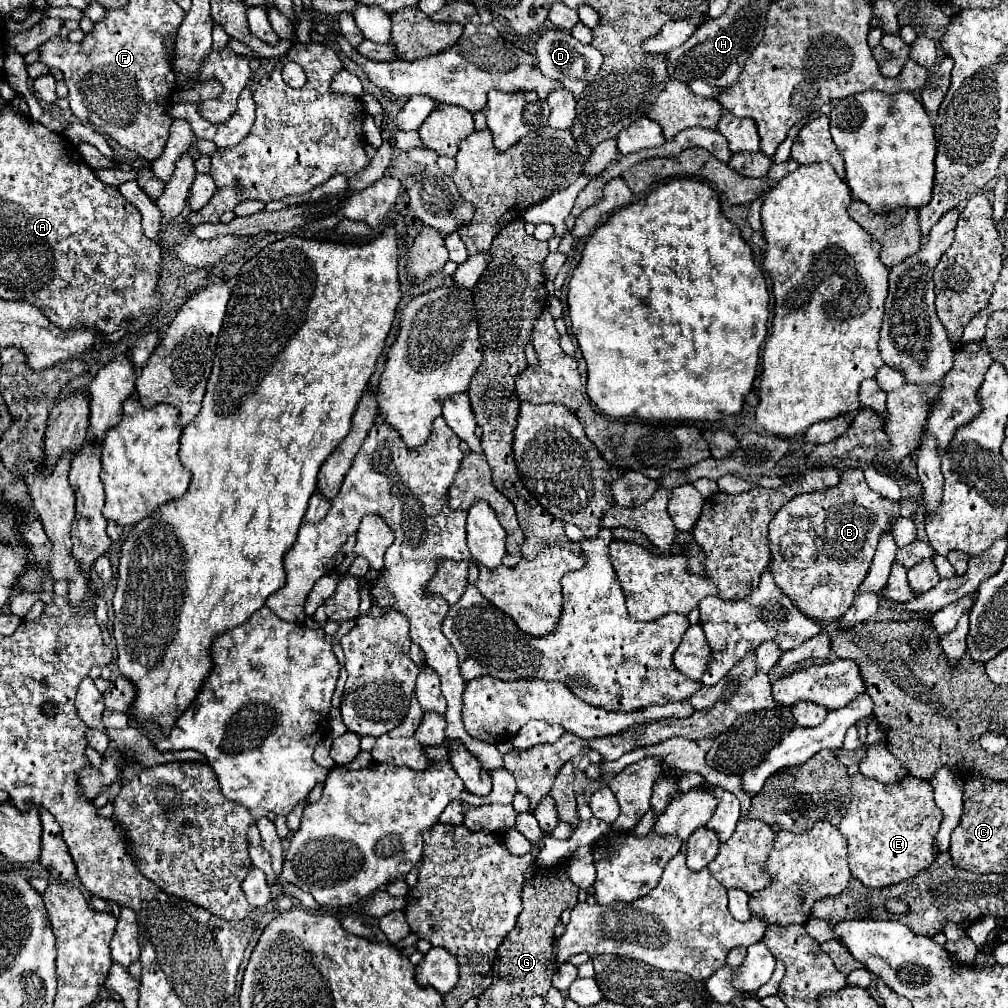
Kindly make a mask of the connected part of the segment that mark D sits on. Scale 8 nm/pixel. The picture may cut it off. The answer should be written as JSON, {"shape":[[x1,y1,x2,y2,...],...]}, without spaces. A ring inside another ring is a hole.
{"shape":[[557,27,539,31,535,49,537,49,537,59,539,59,539,69,543,71,543,75,561,81,563,87,573,93,573,97,579,97,583,93,587,83,599,73,603,65,603,55,599,49,595,49,593,45,579,43,569,31,559,31]]}

